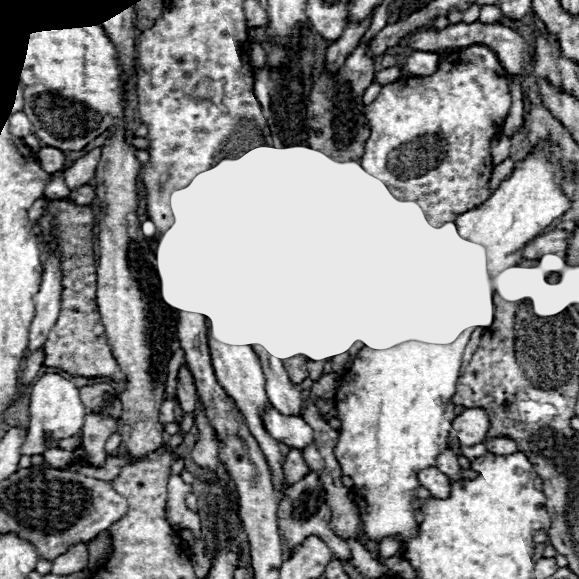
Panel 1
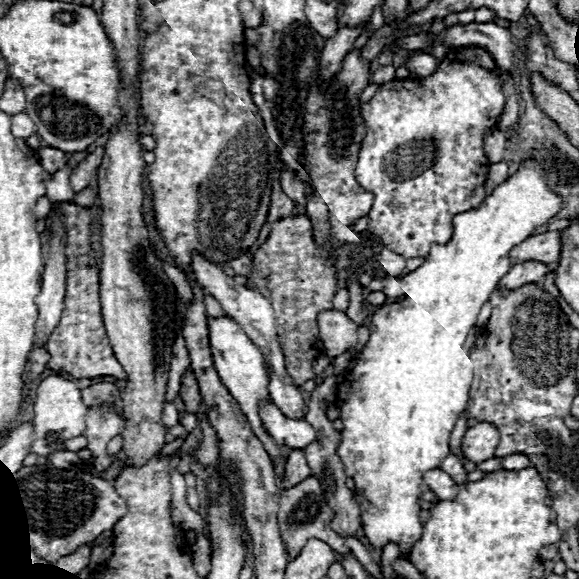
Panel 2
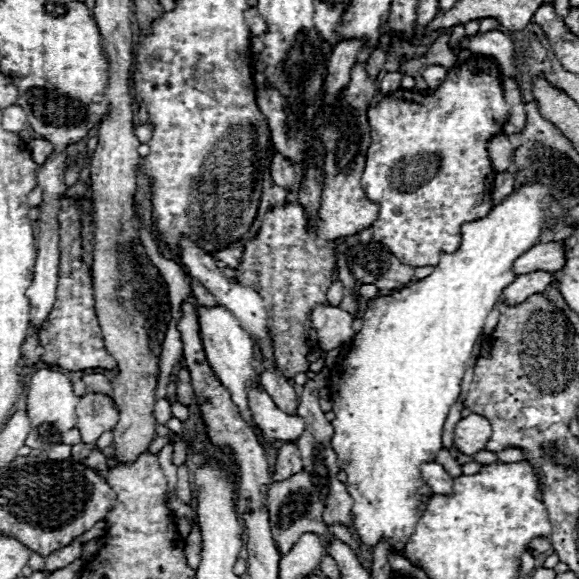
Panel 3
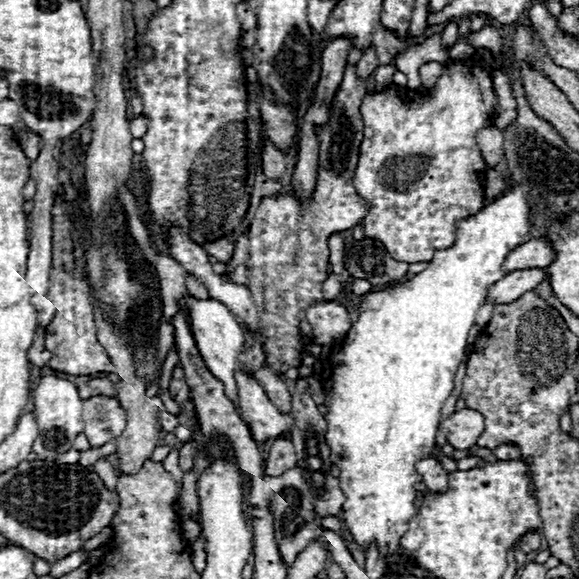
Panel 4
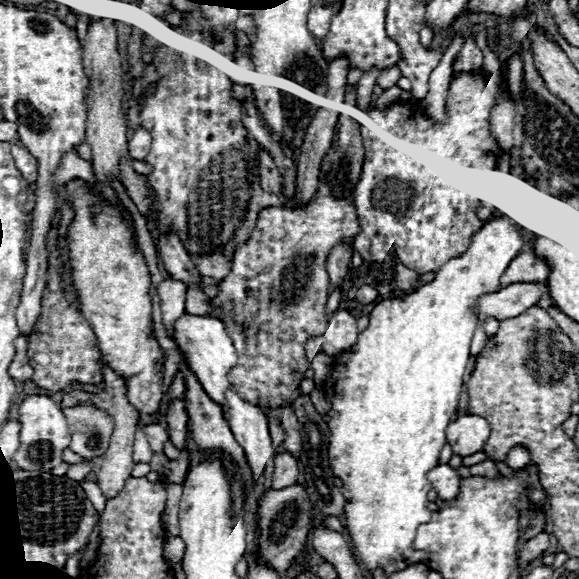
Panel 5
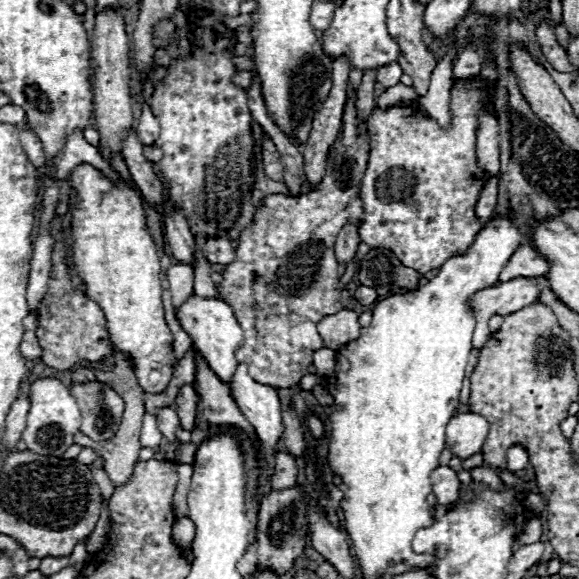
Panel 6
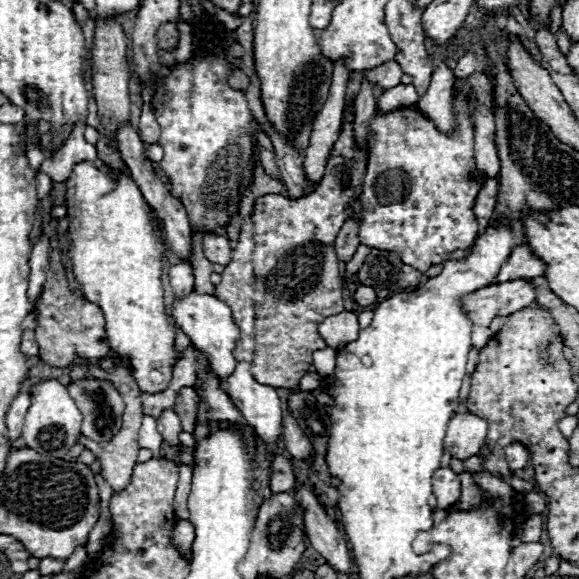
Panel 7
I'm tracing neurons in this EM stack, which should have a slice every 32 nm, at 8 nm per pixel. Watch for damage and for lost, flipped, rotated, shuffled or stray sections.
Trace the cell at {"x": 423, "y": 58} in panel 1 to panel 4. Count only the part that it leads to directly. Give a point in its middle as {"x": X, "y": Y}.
{"x": 430, "y": 72}

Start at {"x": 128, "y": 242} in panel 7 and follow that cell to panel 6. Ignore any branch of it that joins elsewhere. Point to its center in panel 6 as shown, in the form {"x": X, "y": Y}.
{"x": 116, "y": 257}

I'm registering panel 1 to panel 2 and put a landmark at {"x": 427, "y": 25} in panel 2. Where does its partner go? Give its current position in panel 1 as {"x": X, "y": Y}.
{"x": 430, "y": 26}

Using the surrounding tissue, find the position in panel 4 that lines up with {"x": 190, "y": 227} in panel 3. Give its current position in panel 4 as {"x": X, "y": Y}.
{"x": 183, "y": 222}

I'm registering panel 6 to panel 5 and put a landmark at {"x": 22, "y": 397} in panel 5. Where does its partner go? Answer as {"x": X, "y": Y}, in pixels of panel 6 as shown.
{"x": 32, "y": 377}

